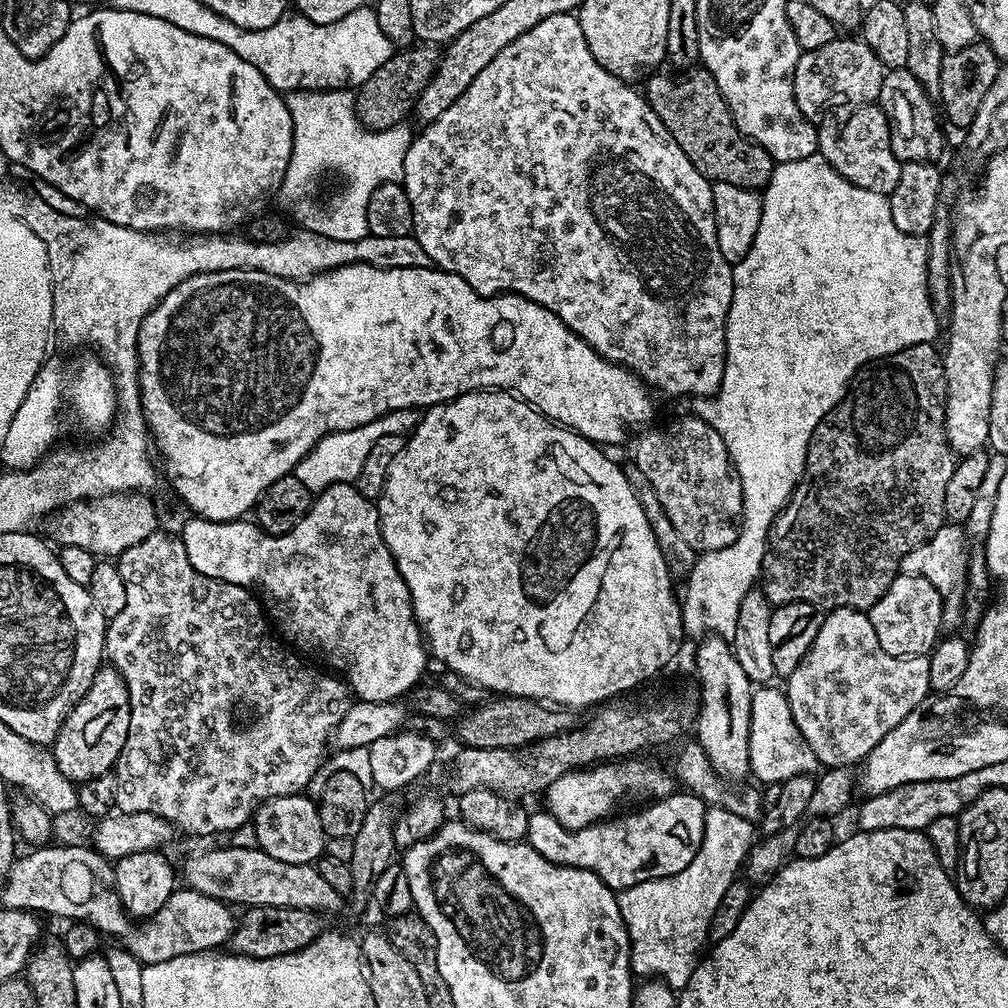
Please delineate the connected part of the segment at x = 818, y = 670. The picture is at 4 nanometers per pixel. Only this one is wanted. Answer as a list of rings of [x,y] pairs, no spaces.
[[[834,608],[831,609],[821,619],[820,629],[814,638],[814,642],[808,647],[808,653],[804,655],[804,661],[800,663],[791,674],[786,677],[786,695],[788,698],[788,712],[792,716],[792,721],[796,724],[798,730],[808,748],[815,754],[817,761],[825,769],[829,768],[848,768],[852,763],[863,761],[871,752],[882,737],[892,730],[894,726],[898,726],[898,722],[902,722],[902,718],[906,718],[906,714],[910,714],[910,710],[914,710],[914,706],[918,706],[922,701],[929,699],[930,696],[930,662],[928,656],[891,656],[886,654],[886,650],[882,650],[882,646],[878,642],[878,636],[874,634],[874,628],[870,622],[867,611],[857,610],[855,608]]]

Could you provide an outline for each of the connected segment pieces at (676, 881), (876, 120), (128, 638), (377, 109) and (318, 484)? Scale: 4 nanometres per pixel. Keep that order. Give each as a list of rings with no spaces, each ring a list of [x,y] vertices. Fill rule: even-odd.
[[[709,807],[704,814],[704,841],[700,843],[700,849],[696,851],[695,858],[690,862],[690,866],[686,866],[686,870],[673,876],[664,876],[661,880],[647,880],[619,893],[620,913],[628,931],[630,963],[637,977],[646,978],[653,974],[667,981],[673,990],[683,990],[687,986],[688,979],[701,959],[700,951],[703,950],[704,944],[709,943],[708,927],[714,918],[714,910],[718,902],[722,902],[722,894],[726,894],[731,884],[737,883],[736,871],[739,868],[741,871],[742,865],[747,861],[754,843],[752,830],[752,822],[744,821],[723,807]]]
[[[879,103],[868,104],[854,114],[850,114],[850,118],[845,120],[829,122],[819,129],[819,133],[819,155],[824,156],[826,162],[830,162],[830,166],[834,166],[834,170],[838,170],[838,174],[842,174],[842,178],[846,178],[854,186],[862,186],[862,190],[874,190],[885,194],[892,193],[894,186],[898,186],[901,163],[896,160],[894,151],[891,150],[890,126]]]
[[[157,530],[142,542],[120,553],[118,567],[126,582],[126,606],[122,614],[107,621],[104,634],[107,659],[111,667],[120,671],[121,678],[126,682],[132,711],[132,729],[128,732],[126,746],[122,746],[122,754],[118,761],[120,778],[118,808],[122,812],[152,812],[156,816],[166,818],[177,829],[185,828],[196,836],[212,836],[215,832],[232,834],[253,819],[257,807],[264,801],[273,800],[276,796],[294,796],[305,791],[304,787],[315,778],[316,771],[325,763],[326,753],[329,751],[330,741],[338,722],[342,722],[342,718],[352,707],[354,696],[349,685],[339,675],[305,662],[291,647],[282,643],[261,601],[249,589],[242,587],[241,584],[222,582],[218,578],[198,574],[198,570],[190,566],[190,558],[186,558],[183,539],[179,535],[163,536],[162,532]]]
[[[409,46],[393,51],[391,58],[382,62],[382,66],[378,66],[378,70],[355,89],[356,117],[364,127],[377,132],[405,123],[409,119],[407,116],[413,115],[422,90],[426,90],[430,78],[434,78],[441,55],[441,49],[436,46]]]
[[[403,408],[397,412],[388,412],[384,416],[378,417],[374,422],[363,424],[357,428],[351,428],[345,432],[331,432],[328,436],[323,436],[309,452],[298,462],[295,476],[313,494],[319,494],[332,484],[350,484],[357,478],[366,462],[366,454],[378,442],[378,438],[386,438],[390,434],[404,436],[411,433],[412,429],[420,423],[421,413],[415,408]]]

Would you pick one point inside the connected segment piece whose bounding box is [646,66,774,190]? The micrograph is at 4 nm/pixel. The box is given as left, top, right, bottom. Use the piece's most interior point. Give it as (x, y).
(690, 105)

